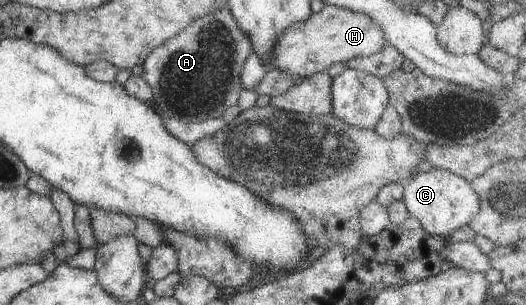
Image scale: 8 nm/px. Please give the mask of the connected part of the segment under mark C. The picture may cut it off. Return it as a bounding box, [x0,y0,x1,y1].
[402,168,480,236]

